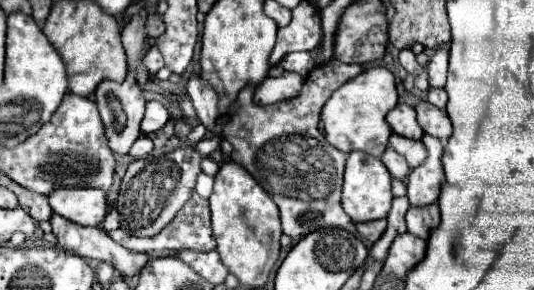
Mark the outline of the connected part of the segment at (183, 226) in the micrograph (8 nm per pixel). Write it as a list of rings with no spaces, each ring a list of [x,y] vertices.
[[[194,193],[188,203],[176,213],[176,217],[170,221],[170,225],[166,225],[156,237],[150,239],[140,239],[140,237],[132,237],[128,235],[124,229],[116,229],[116,231],[108,231],[108,235],[120,243],[122,247],[126,247],[128,251],[134,253],[148,253],[154,251],[158,255],[168,255],[168,253],[176,253],[182,249],[192,249],[192,251],[210,251],[216,247],[216,239],[212,239],[212,227],[210,227],[210,209],[208,209],[208,201],[202,199],[198,193]]]

